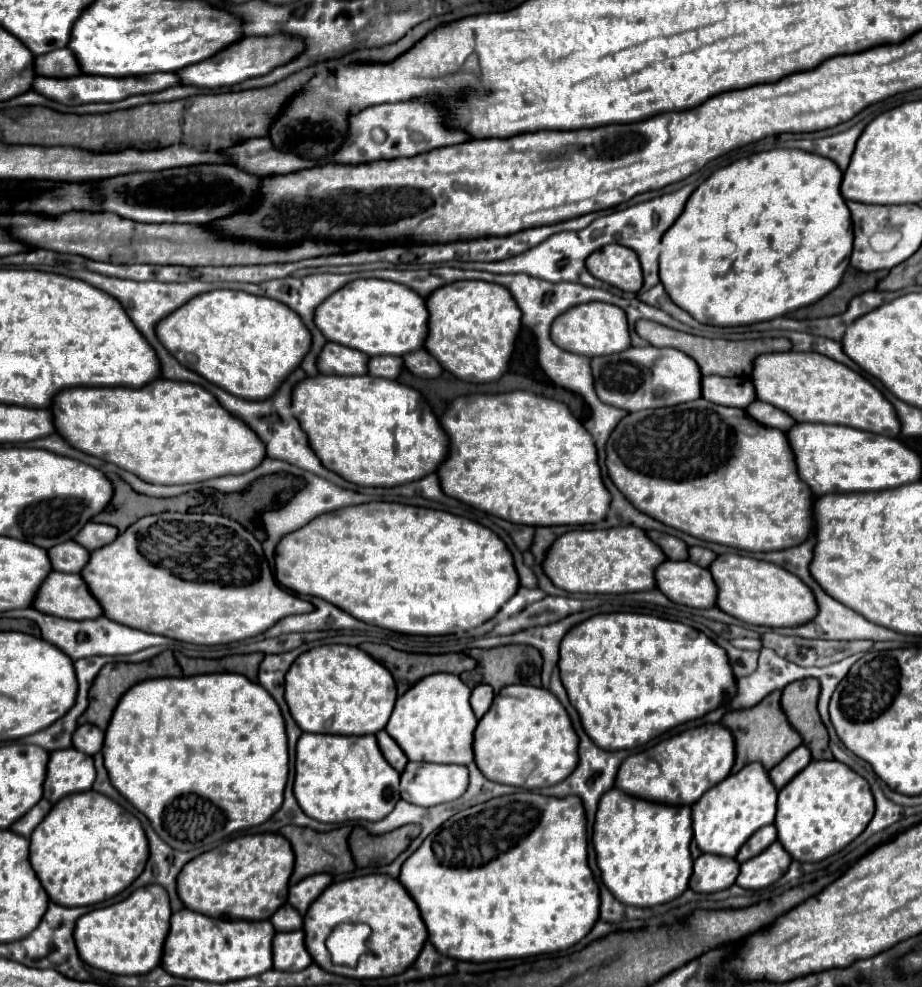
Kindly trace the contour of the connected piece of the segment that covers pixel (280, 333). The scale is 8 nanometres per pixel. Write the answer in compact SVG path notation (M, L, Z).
M212 290L196 296L156 326L160 342L186 368L238 396L270 398L278 386L300 368L312 348L312 334L302 318L282 302L236 290Z

